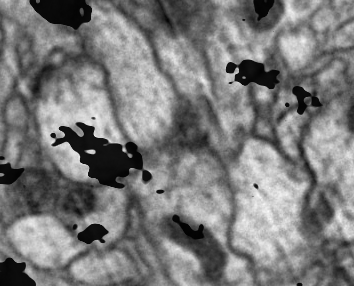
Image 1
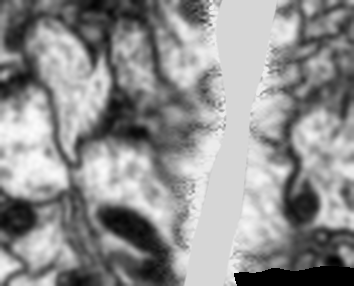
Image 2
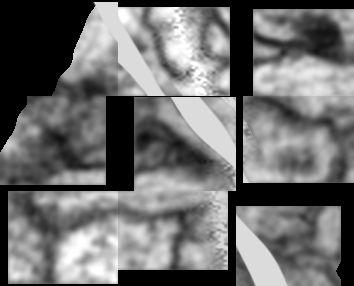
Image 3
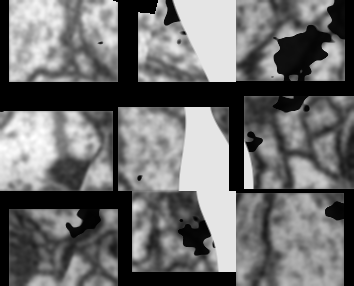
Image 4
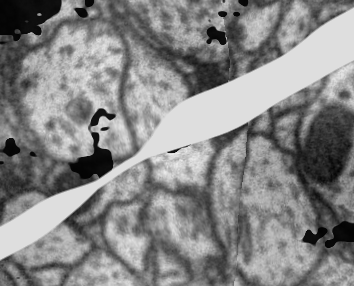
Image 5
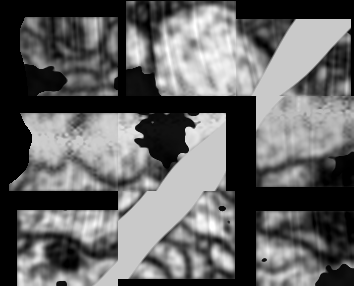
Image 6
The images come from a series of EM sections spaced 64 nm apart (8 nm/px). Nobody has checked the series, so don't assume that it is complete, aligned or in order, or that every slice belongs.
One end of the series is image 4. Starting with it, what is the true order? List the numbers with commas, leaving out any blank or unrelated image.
4, 5, 3, 6, 1, 2

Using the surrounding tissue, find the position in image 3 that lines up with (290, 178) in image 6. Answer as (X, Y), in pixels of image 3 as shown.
(100, 151)

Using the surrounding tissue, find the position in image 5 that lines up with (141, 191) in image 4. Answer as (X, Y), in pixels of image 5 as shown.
(143, 191)

